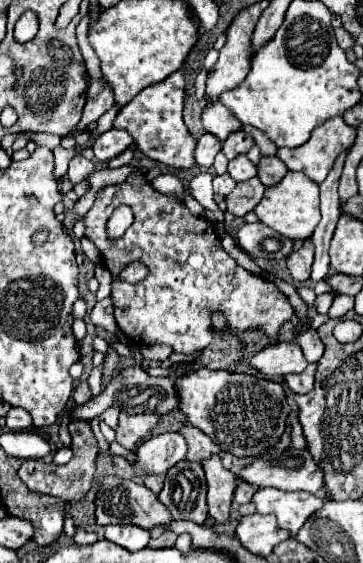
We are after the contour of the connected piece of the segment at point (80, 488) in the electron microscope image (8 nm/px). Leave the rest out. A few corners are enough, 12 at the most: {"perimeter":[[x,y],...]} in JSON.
{"perimeter":[[73,420],[65,466],[25,460],[31,490],[79,500],[89,492],[99,452],[87,422]]}

